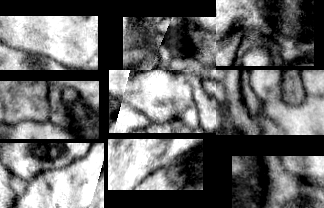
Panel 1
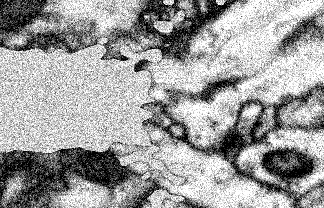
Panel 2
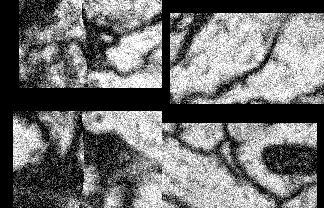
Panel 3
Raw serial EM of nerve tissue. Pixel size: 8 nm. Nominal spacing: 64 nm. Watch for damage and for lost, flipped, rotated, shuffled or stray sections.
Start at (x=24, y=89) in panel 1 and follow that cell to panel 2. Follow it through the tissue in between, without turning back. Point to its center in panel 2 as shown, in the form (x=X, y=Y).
(x=313, y=112)

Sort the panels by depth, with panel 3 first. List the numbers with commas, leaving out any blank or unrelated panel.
3, 2, 1

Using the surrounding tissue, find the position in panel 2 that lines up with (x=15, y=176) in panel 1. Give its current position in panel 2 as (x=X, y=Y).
(x=315, y=189)

